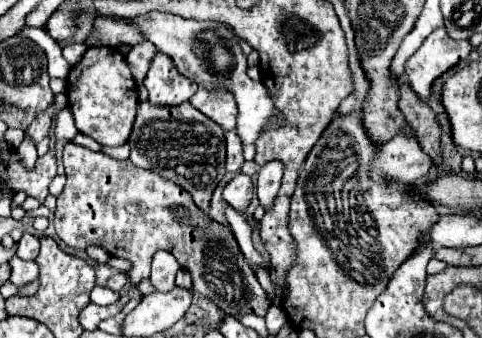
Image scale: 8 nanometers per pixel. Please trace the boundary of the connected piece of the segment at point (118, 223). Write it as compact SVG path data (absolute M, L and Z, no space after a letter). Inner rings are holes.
M73 142L67 143L63 149L63 165L65 165L67 183L61 195L57 197L57 211L55 211L55 229L61 241L65 241L73 249L87 249L89 245L99 245L109 255L129 261L131 263L129 277L133 285L149 277L151 259L155 251L159 249L173 251L179 265L191 273L193 291L209 297L223 313L237 315L237 317L253 313L265 317L271 301L267 299L267 293L259 285L251 265L245 263L245 257L237 245L231 227L217 223L209 215L201 213L201 209L197 209L189 191L159 177L153 171L135 167L129 159L117 161L101 151L95 153Z

